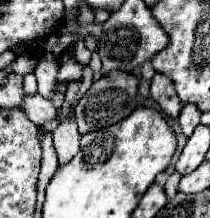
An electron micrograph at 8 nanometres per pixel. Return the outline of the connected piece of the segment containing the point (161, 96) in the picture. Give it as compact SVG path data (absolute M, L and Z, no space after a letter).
M156 73L154 79L152 79L152 85L150 85L150 93L152 93L152 99L162 107L162 111L168 117L178 119L180 109L182 109L182 103L176 97L174 85L172 85L172 81L168 77L162 77L160 73Z

